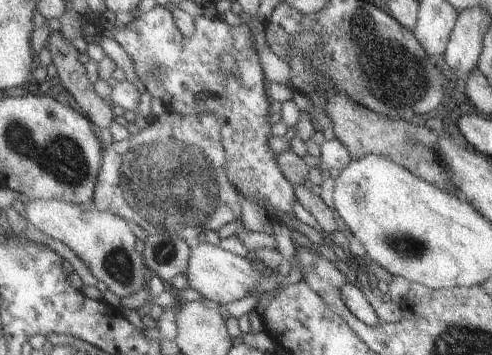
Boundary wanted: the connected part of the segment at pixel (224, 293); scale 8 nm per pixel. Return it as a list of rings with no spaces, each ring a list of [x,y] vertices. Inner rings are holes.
[[[198,241],[191,242],[190,257],[184,273],[190,288],[220,305],[242,299],[248,293],[254,293],[260,285],[260,277],[267,276],[266,272],[256,269],[254,263],[248,261],[246,257],[240,257],[220,246]]]

